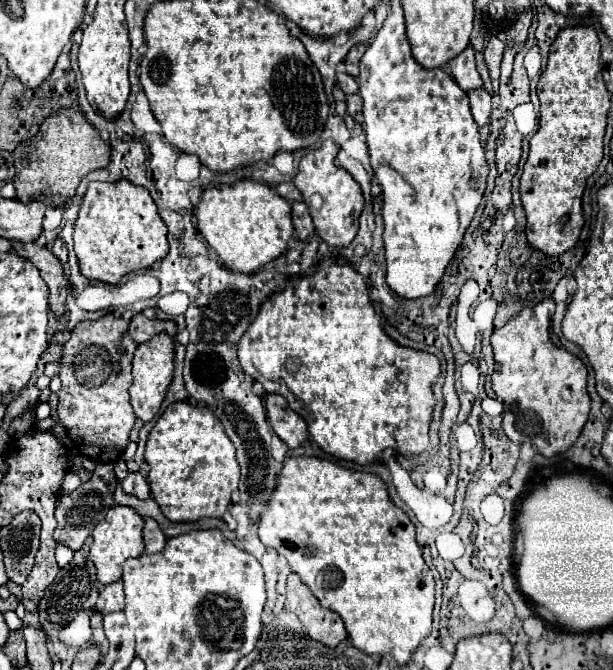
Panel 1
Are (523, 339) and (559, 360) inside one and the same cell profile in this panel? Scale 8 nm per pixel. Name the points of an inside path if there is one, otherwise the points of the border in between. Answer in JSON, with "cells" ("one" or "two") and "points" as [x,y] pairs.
{"cells":"one","points":[[543,346]]}

